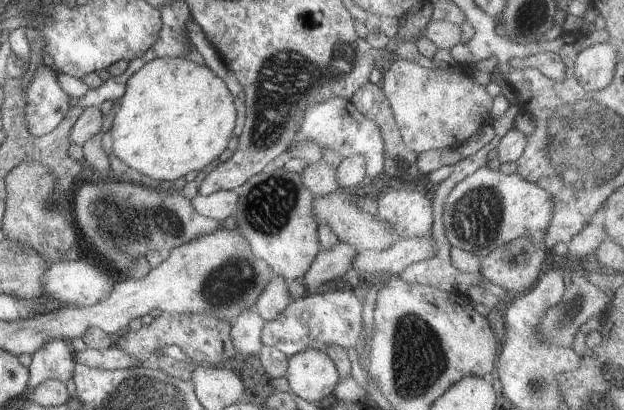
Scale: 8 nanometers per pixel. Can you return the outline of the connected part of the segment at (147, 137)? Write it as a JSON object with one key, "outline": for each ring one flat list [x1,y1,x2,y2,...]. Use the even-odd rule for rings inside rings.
{"outline":[[160,57,147,62,140,70,137,70,126,83,126,92,120,99,121,106,116,110,114,122,112,124,112,138,114,156,118,156,122,162,125,162,130,168,138,170,143,176,161,180,162,183,170,184,188,172,199,172,206,168,212,160,216,160,228,146,228,142,234,136,233,130,237,123,237,108,234,95,227,89,226,83,211,68,206,65,199,65,193,61,186,60,184,57]]}

